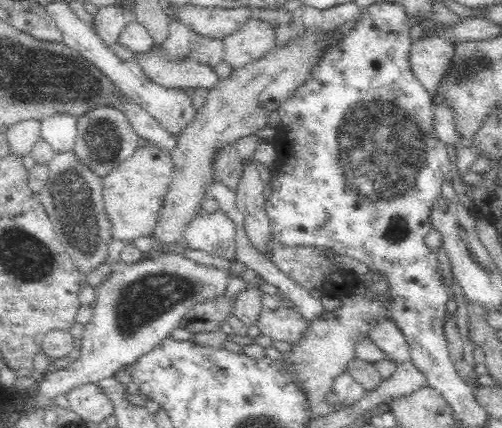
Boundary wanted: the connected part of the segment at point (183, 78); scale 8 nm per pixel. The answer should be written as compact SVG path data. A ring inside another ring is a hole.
M139 54L135 60L144 64L143 72L155 84L169 88L213 88L219 82L216 66L188 61L187 63L171 64L163 59L162 54Z

